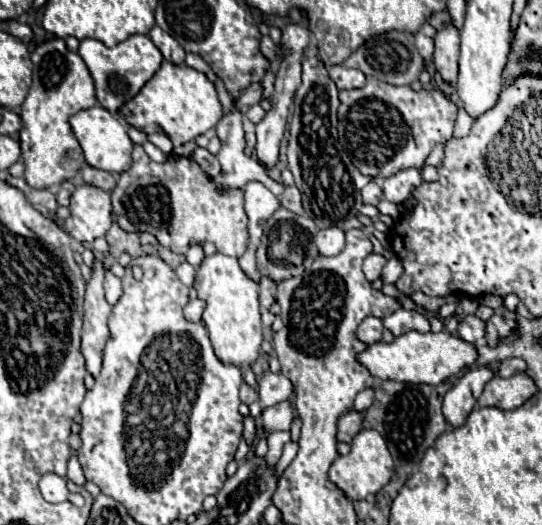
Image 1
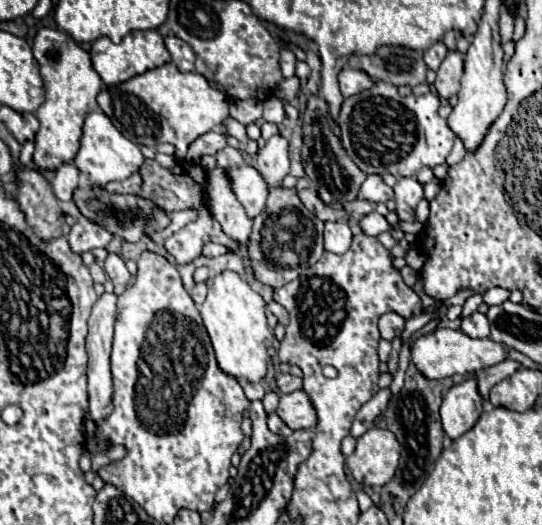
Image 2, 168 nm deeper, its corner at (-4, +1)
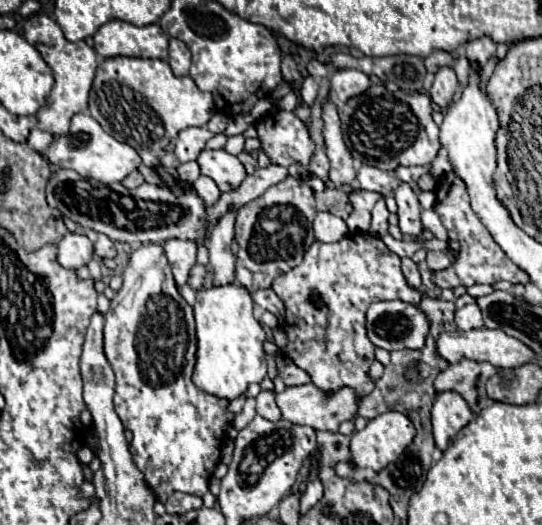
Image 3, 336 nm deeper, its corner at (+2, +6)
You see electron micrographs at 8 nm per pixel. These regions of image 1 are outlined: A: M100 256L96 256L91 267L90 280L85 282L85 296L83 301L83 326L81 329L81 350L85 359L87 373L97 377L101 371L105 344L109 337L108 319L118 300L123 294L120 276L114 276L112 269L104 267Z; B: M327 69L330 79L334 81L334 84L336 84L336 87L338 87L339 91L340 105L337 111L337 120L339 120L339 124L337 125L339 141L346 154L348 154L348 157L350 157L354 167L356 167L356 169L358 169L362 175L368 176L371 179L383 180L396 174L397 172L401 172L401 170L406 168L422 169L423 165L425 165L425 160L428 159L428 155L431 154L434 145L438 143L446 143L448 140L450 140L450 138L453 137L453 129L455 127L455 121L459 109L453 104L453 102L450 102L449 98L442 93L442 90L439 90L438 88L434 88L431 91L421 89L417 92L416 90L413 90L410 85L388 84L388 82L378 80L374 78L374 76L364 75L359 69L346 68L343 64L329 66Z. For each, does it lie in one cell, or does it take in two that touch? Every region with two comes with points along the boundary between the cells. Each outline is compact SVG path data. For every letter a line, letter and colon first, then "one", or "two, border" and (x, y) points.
A: two, border (108, 268), (104, 273), (102, 287), (104, 298), (113, 306)
B: two, border (367, 75), (365, 84), (362, 87), (339, 91)

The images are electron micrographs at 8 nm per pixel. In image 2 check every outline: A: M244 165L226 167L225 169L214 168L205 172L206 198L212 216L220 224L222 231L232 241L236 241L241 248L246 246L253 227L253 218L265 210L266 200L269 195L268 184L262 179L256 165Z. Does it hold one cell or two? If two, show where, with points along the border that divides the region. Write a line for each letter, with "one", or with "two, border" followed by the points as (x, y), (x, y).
A: two, border (223, 169), (229, 182), (229, 187), (242, 205), (245, 213), (251, 219)

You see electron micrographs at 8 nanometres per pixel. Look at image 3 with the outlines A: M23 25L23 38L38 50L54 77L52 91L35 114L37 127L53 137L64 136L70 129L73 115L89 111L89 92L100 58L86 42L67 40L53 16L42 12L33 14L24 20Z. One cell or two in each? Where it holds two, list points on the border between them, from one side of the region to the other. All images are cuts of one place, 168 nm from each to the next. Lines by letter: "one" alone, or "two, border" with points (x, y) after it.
A: one

